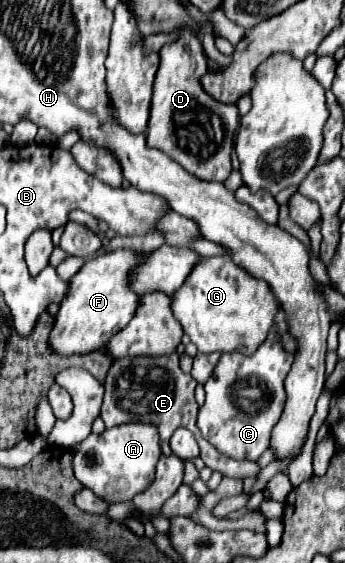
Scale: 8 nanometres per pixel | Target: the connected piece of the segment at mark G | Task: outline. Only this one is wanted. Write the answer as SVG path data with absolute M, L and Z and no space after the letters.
M225 256L201 258L187 282L173 294L173 314L201 354L253 354L275 324L279 302L265 280L257 280Z

